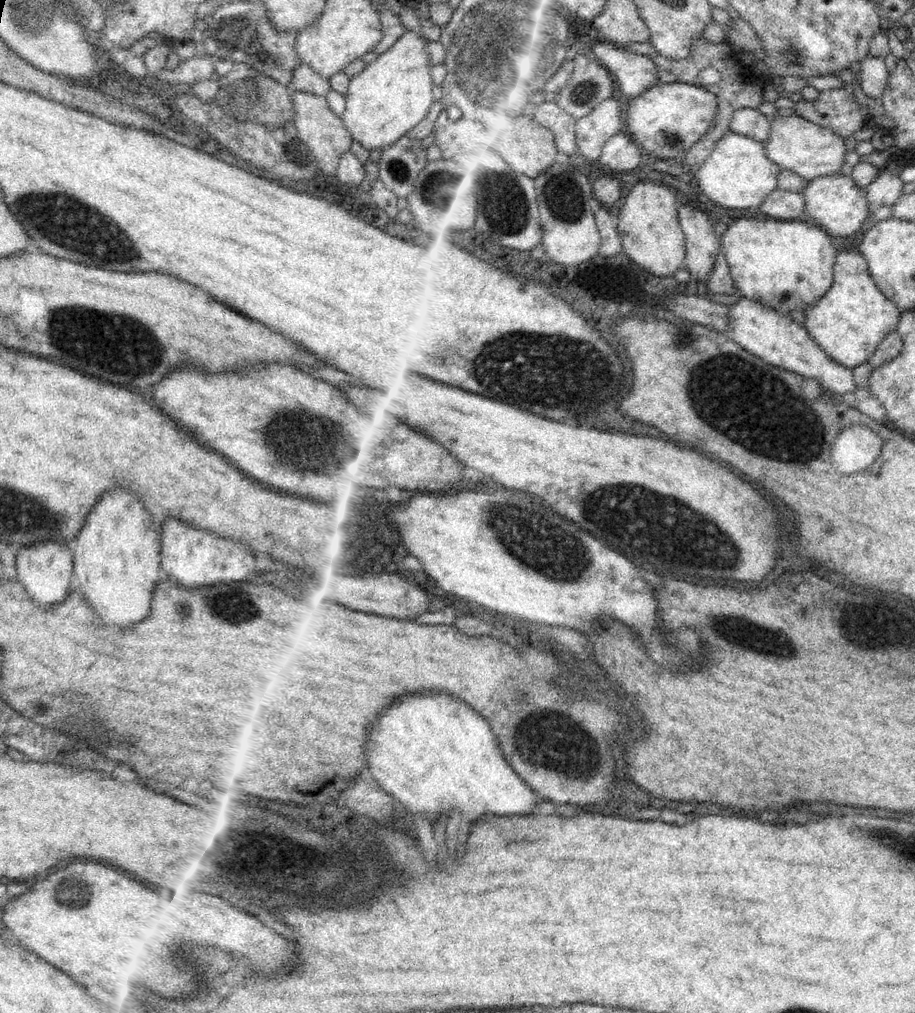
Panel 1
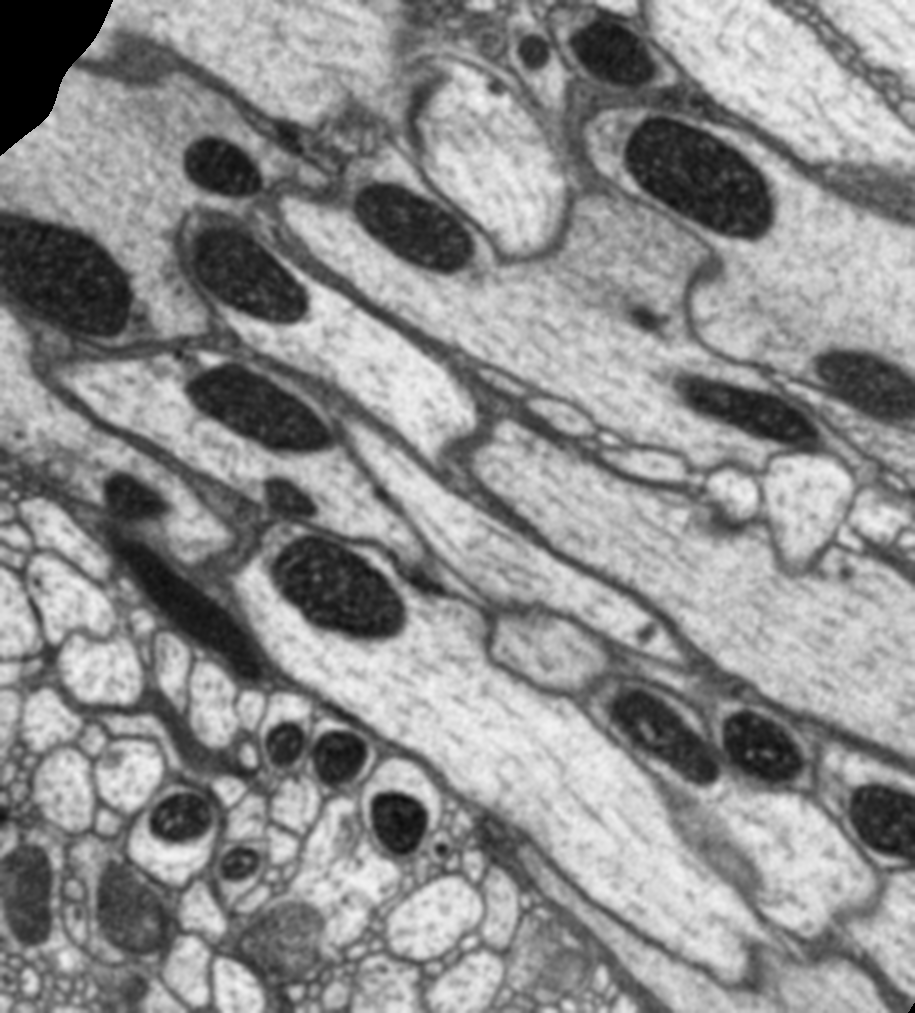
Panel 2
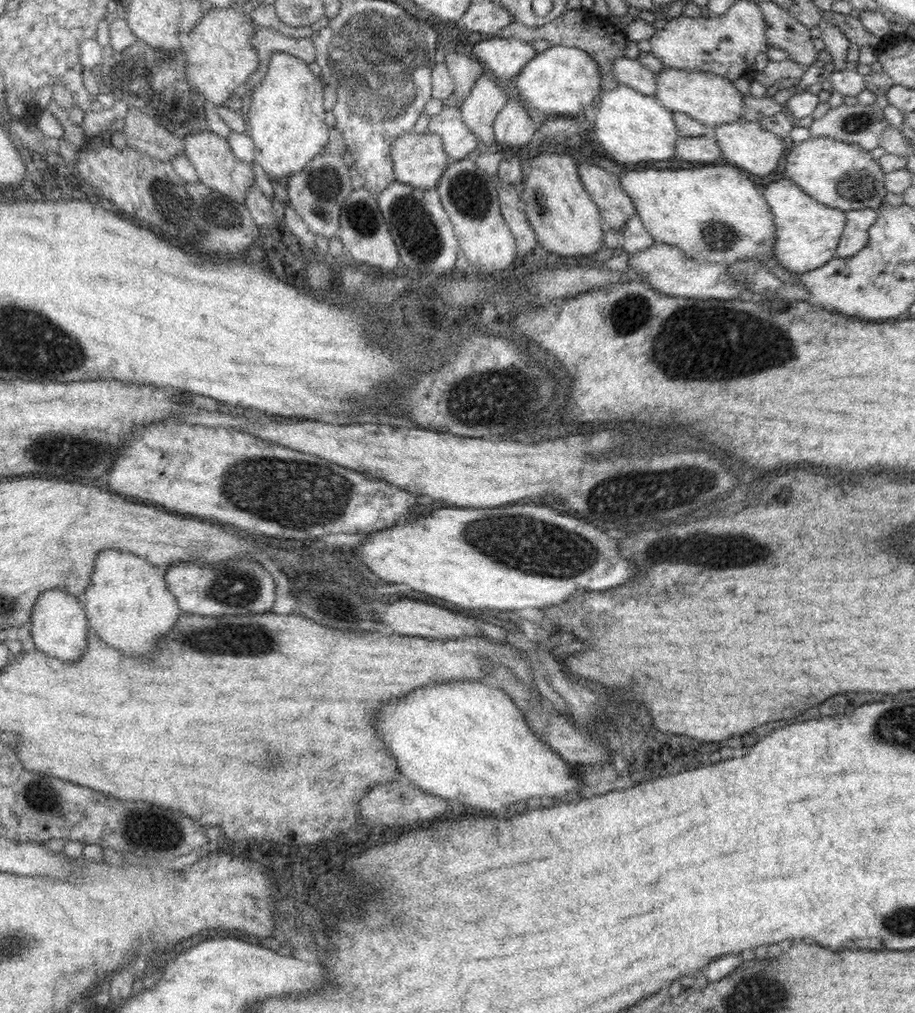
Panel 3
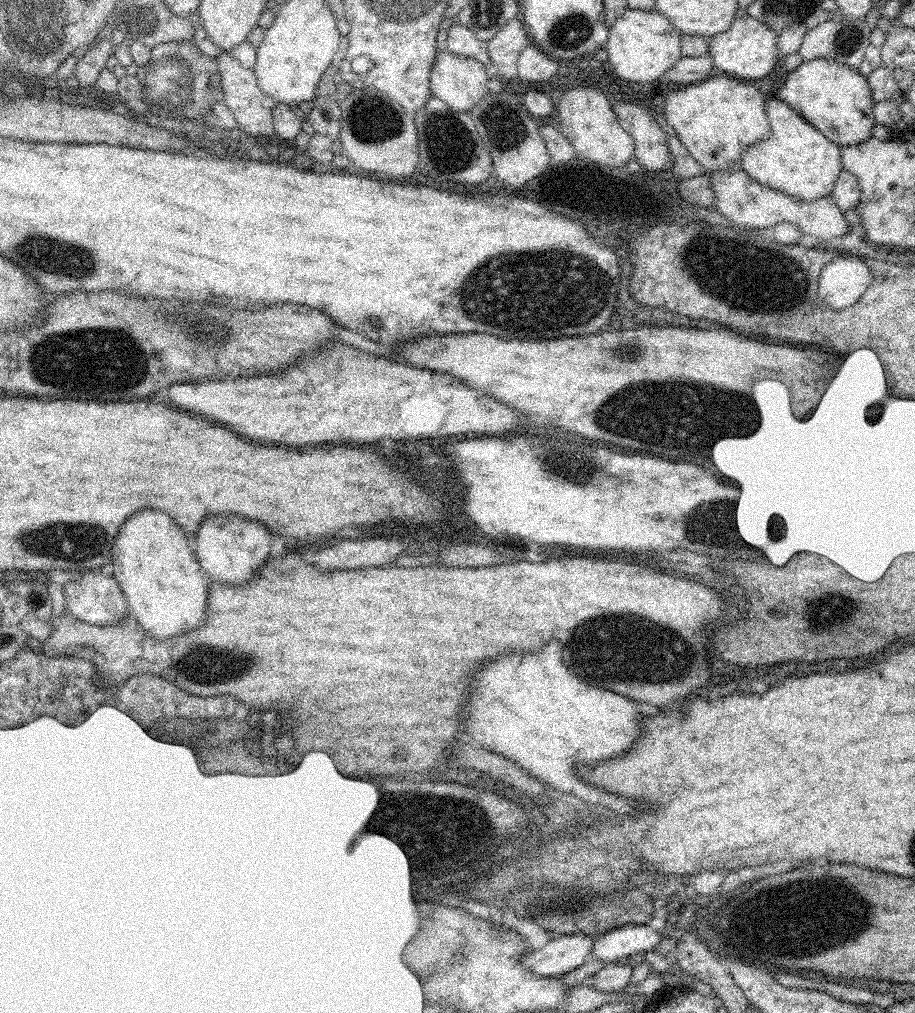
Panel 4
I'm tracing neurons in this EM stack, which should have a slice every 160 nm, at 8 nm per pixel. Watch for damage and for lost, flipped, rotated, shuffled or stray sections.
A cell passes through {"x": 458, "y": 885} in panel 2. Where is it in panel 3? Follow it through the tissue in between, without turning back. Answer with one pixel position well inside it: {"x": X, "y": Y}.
{"x": 289, "y": 124}

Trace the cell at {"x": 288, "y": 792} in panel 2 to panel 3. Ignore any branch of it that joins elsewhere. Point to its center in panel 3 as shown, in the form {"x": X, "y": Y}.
{"x": 422, "y": 160}

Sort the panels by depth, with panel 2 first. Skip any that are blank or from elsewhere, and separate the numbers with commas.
2, 4, 1, 3

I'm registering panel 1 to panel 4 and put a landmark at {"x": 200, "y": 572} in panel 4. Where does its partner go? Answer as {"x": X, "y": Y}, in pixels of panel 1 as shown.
{"x": 161, "y": 592}

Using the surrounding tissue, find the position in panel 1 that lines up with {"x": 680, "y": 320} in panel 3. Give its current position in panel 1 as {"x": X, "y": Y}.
{"x": 724, "y": 366}

